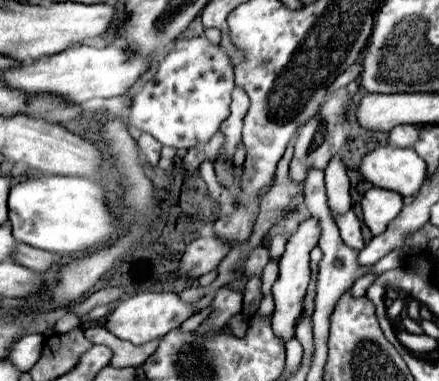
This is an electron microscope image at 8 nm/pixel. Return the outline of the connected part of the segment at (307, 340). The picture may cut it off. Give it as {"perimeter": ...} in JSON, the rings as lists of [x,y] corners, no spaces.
{"perimeter":[[[305,316],[299,318],[297,328],[295,328],[295,338],[301,342],[303,346],[303,362],[309,364],[313,358],[313,332],[311,332],[311,320],[307,320]]]}

